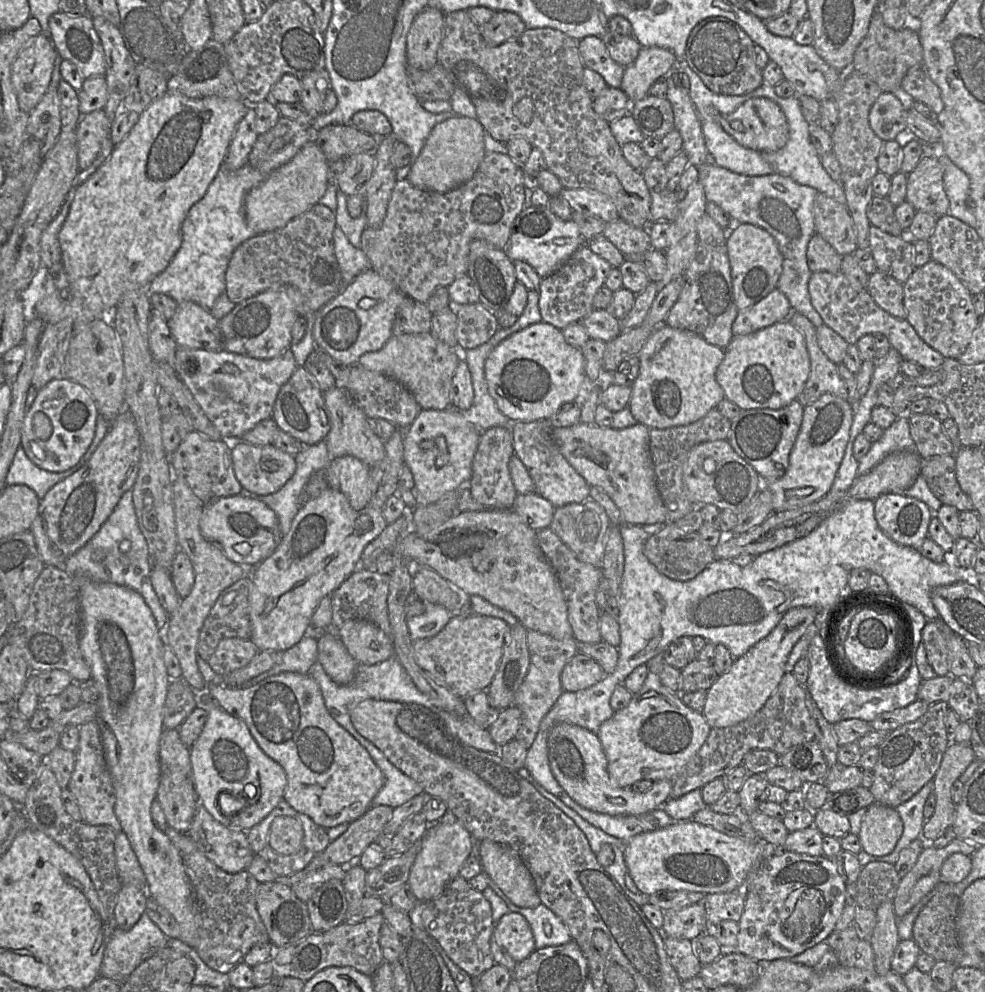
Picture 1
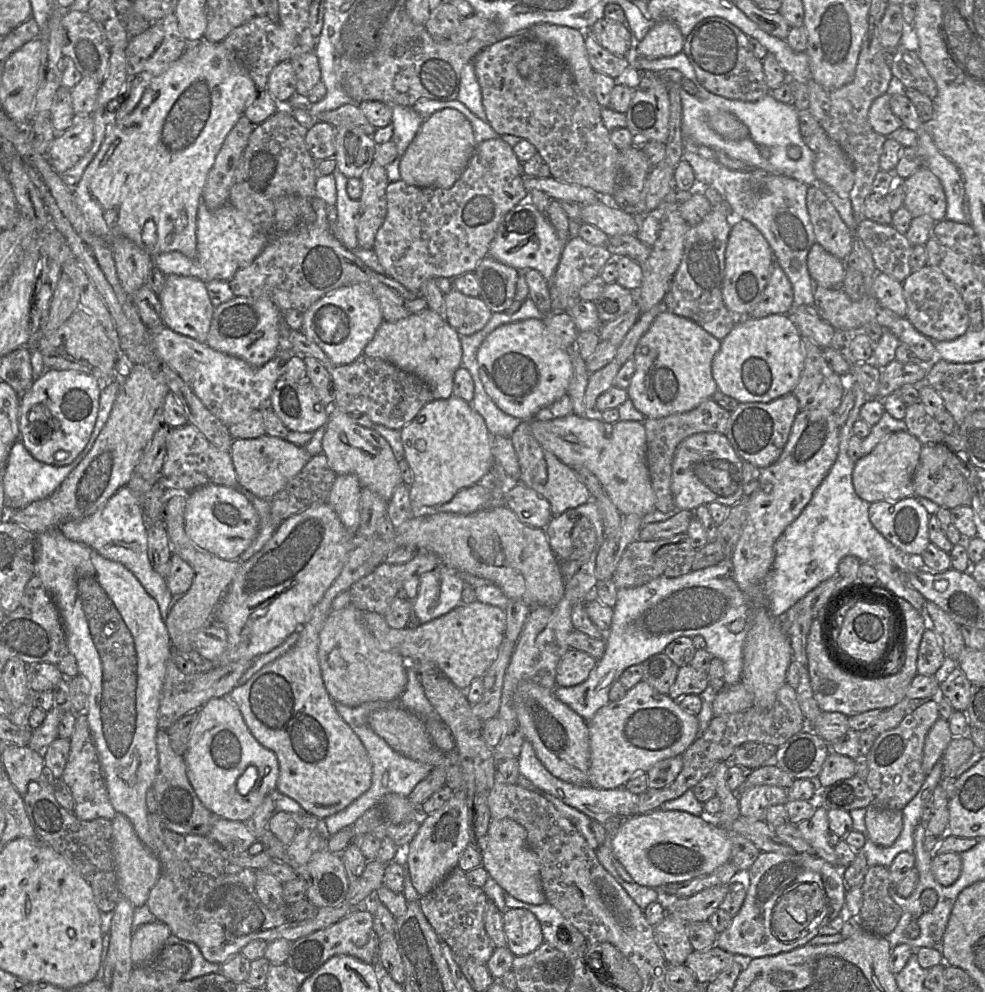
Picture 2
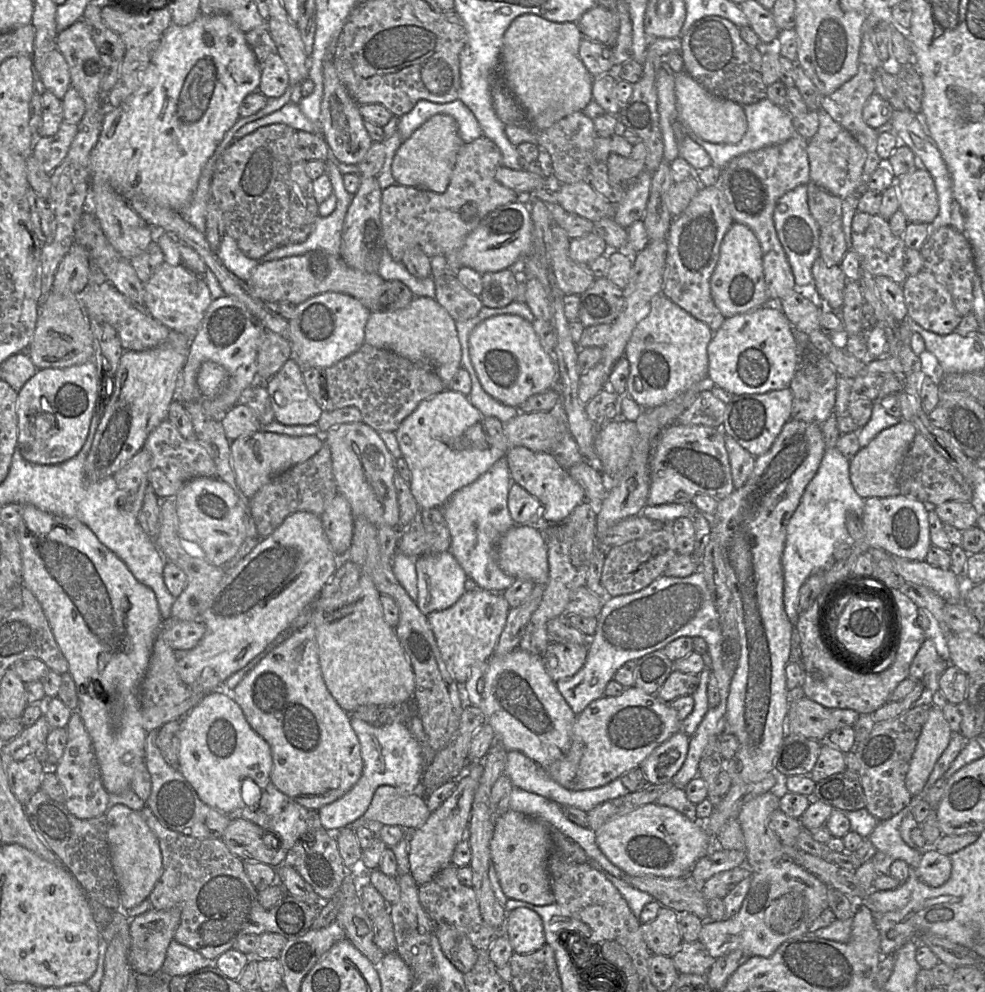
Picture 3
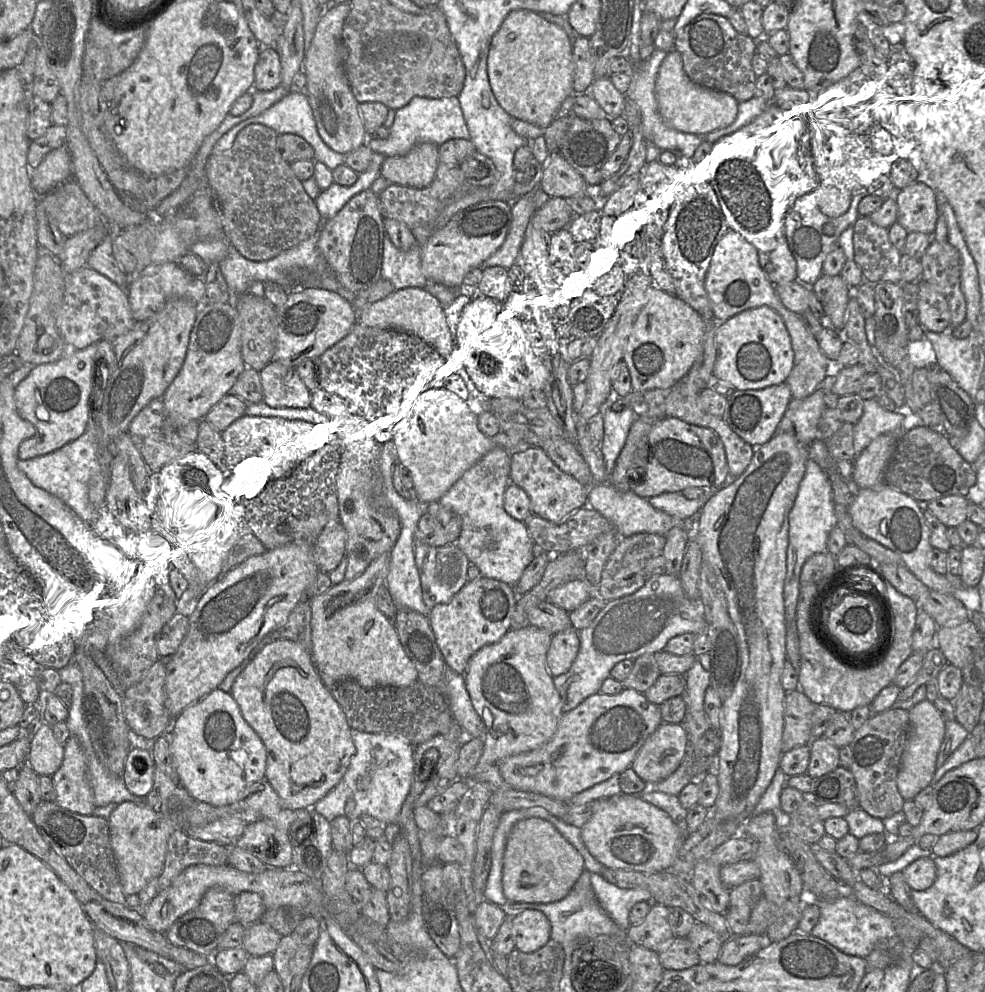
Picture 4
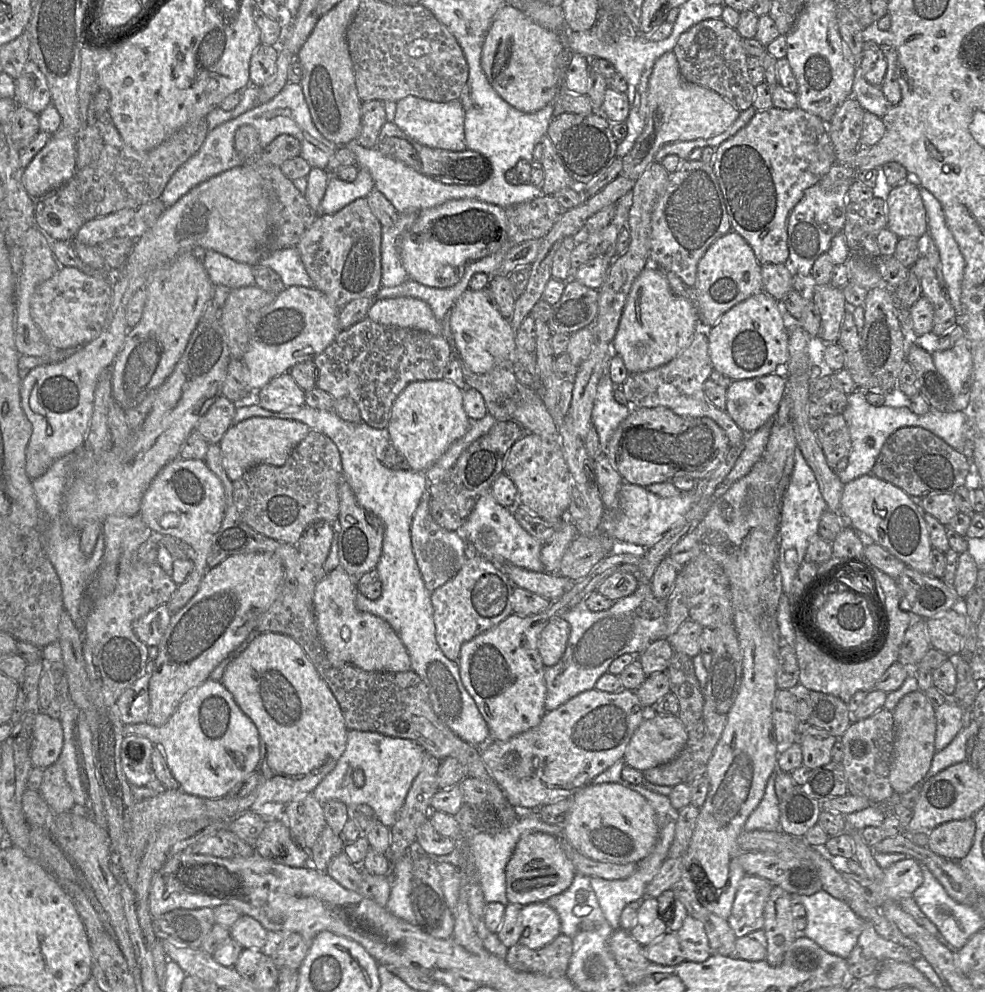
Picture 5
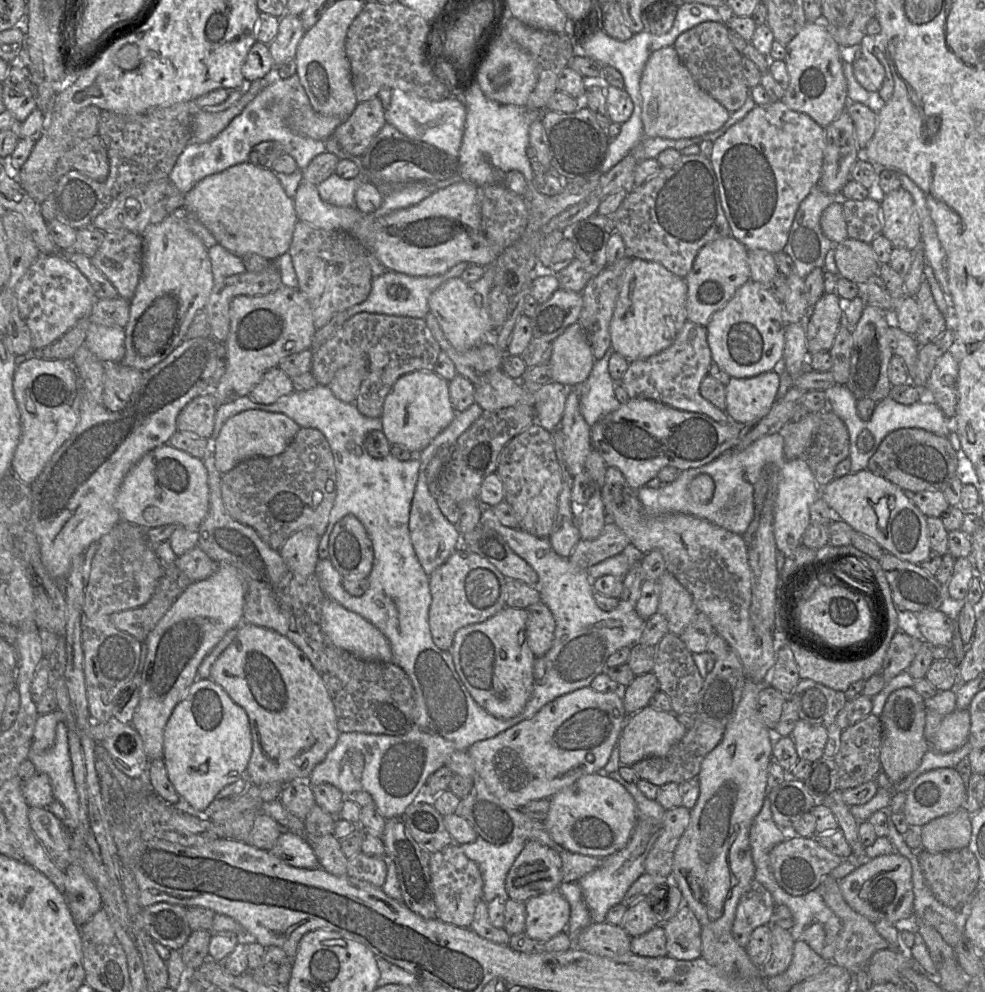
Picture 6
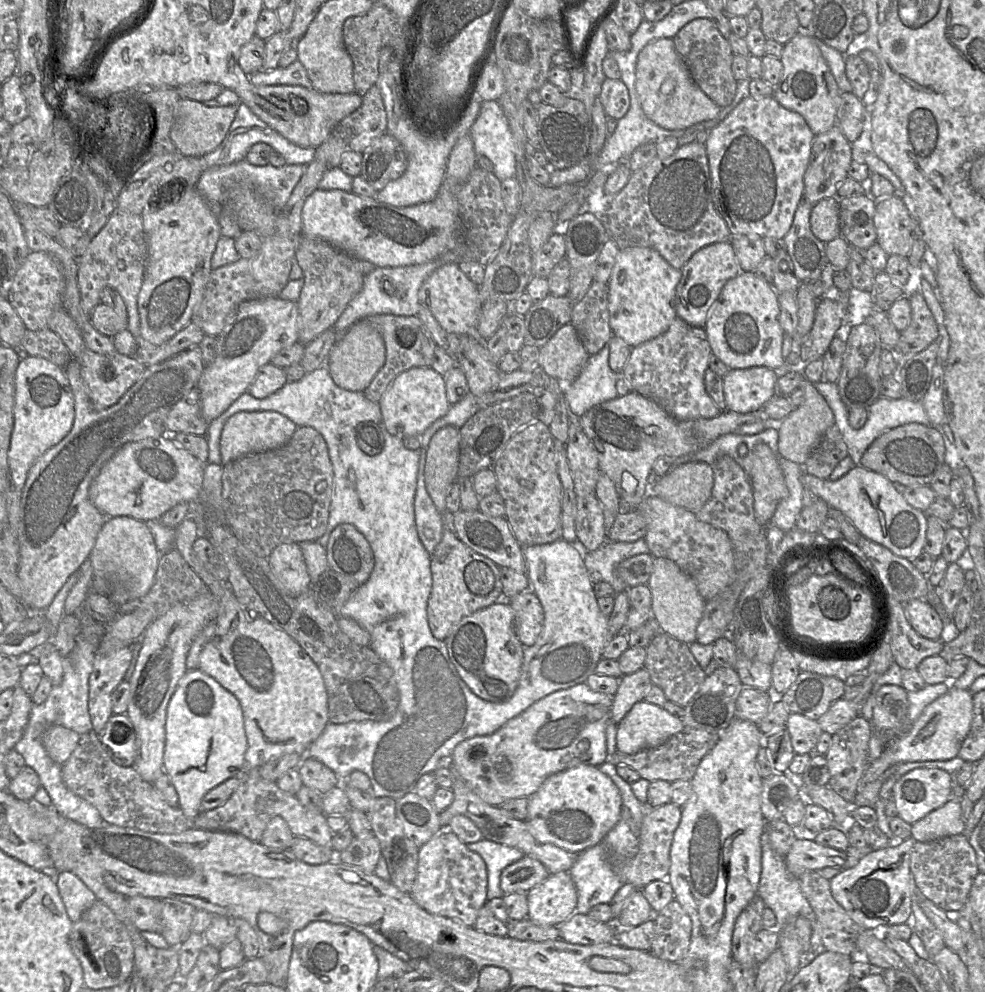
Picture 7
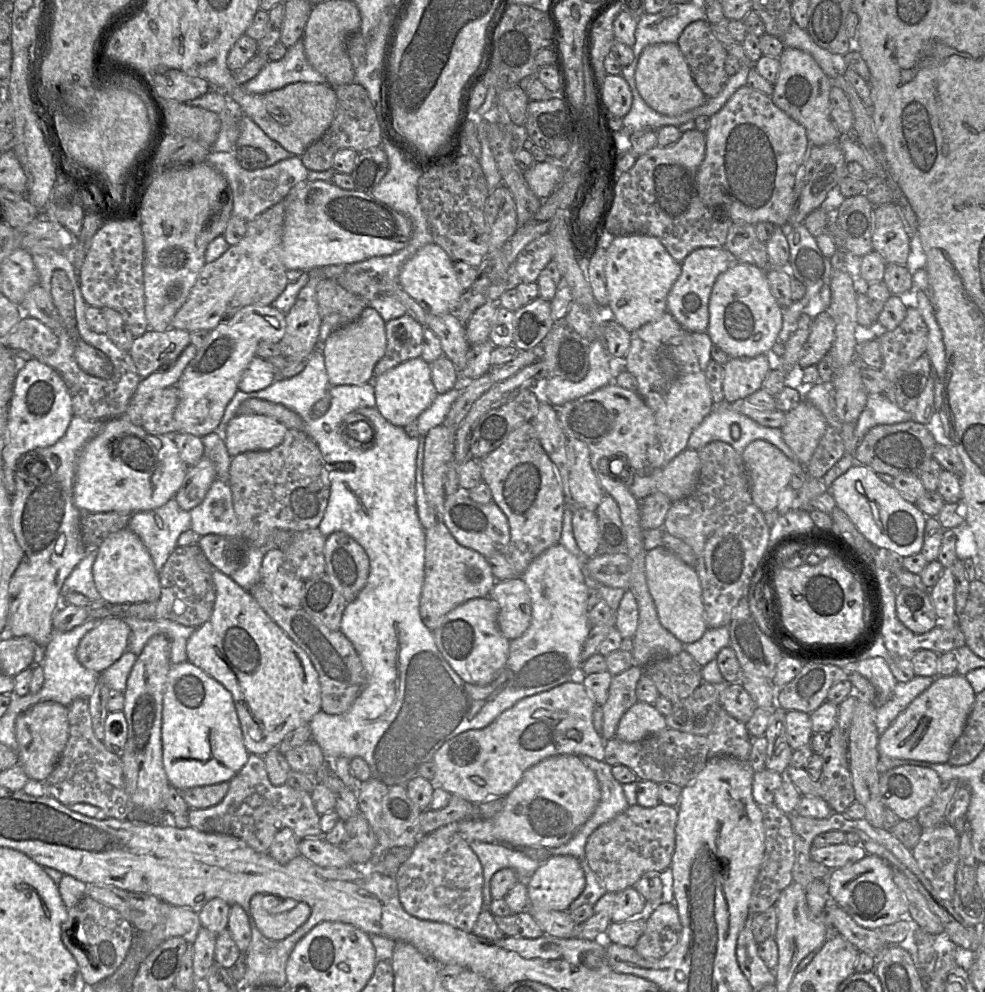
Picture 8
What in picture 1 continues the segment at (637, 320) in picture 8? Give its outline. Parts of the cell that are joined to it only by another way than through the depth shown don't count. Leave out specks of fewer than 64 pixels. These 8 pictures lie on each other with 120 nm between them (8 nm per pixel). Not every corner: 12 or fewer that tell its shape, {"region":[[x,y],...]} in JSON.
{"region":[[659,325],[638,353],[629,403],[664,429],[725,398],[724,351]]}

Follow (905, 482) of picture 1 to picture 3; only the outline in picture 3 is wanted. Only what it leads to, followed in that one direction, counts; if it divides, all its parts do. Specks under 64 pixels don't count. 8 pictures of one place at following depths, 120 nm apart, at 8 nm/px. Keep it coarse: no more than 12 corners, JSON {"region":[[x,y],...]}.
{"region":[[904,419],[850,461],[856,493],[900,493],[902,461],[917,434]]}

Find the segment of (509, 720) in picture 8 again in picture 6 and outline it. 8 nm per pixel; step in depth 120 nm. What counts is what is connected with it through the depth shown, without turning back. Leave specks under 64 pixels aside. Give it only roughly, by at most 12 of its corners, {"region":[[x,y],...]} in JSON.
{"region":[[590,686],[467,752],[518,809],[599,773],[628,717]]}

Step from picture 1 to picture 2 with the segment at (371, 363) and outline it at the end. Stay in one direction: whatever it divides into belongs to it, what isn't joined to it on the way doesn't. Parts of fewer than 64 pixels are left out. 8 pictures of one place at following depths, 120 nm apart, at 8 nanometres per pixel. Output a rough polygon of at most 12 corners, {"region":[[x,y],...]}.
{"region":[[430,308],[384,320],[363,354],[453,395],[460,335]]}

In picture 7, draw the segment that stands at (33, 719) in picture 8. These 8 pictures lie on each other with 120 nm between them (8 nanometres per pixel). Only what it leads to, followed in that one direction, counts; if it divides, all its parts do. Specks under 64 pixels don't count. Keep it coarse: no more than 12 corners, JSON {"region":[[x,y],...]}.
{"region":[[61,725],[45,730],[42,743],[63,764],[80,735]]}

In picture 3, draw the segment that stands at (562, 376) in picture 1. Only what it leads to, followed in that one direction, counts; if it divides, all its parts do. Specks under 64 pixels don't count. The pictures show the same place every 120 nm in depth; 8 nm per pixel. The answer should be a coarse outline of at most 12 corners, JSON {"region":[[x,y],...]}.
{"region":[[500,314],[468,340],[483,389],[519,407],[554,387],[532,323]]}

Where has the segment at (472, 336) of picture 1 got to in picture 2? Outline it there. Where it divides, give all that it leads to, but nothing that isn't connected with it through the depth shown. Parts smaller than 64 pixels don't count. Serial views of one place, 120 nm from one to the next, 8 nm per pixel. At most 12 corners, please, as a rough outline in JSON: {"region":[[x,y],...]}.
{"region":[[452,287],[445,319],[459,335],[472,335],[493,312],[480,297]]}

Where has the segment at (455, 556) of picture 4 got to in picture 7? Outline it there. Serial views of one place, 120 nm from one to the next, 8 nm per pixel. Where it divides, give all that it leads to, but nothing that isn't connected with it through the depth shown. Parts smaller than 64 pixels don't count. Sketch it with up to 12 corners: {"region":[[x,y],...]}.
{"region":[[421,449],[414,516],[417,533],[431,555],[442,539],[444,518],[424,482]]}

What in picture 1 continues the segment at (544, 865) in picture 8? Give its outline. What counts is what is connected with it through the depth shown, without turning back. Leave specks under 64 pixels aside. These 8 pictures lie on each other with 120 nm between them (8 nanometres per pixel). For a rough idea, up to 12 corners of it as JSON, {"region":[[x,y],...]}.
{"region":[[510,911],[494,936],[517,963],[536,950],[531,927]]}

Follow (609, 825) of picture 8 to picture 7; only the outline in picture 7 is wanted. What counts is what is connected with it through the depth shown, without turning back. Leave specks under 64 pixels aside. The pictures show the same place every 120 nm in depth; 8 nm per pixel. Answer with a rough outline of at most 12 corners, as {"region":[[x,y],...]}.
{"region":[[672,802],[649,809],[636,854],[608,855],[624,883],[642,889],[670,869],[680,823]]}

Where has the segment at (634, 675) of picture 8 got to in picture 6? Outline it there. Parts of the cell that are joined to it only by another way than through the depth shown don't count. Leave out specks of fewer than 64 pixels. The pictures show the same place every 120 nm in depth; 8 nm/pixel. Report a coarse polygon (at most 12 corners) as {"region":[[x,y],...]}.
{"region":[[652,672],[636,676],[621,694],[628,716],[659,690]]}

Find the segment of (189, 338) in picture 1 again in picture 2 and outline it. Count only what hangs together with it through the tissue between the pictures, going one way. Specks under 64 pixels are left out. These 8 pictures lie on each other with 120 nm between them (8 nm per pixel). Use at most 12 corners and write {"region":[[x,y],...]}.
{"region":[[170,274],[164,325],[206,343],[214,312],[206,283]]}

